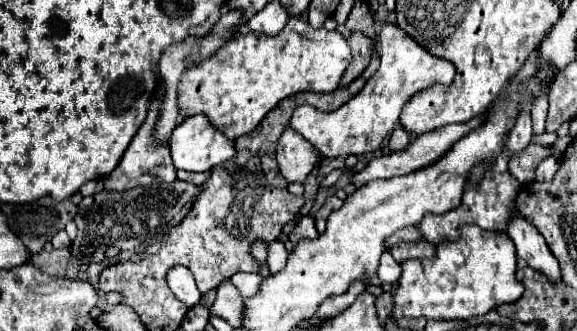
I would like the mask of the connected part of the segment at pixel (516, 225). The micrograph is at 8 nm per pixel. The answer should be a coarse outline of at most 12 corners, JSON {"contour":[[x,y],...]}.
{"contour":[[522,215],[512,217],[508,235],[522,257],[552,281],[560,279],[544,237]]}

